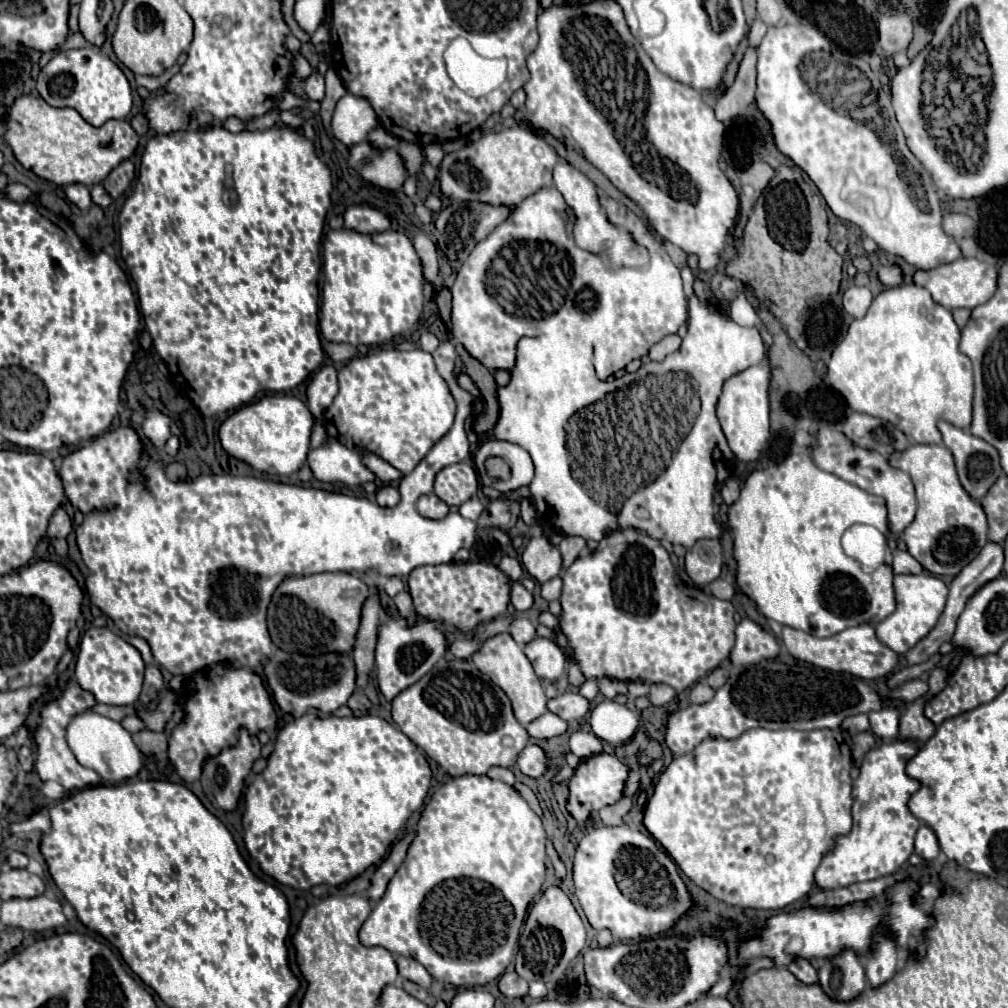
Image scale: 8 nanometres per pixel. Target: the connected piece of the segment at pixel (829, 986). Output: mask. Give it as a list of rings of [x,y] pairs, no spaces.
[[[845,948],[835,956],[823,958],[819,966],[819,984],[833,1000],[851,1000],[859,996],[867,980],[857,952]]]

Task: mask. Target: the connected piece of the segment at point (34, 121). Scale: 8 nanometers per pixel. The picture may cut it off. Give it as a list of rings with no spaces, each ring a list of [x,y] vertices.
[[[39,94],[17,96],[9,112],[1,118],[3,140],[13,150],[19,164],[39,178],[67,184],[99,184],[125,158],[129,158],[139,136],[127,120],[109,120],[101,128],[87,124],[73,108],[51,108]]]

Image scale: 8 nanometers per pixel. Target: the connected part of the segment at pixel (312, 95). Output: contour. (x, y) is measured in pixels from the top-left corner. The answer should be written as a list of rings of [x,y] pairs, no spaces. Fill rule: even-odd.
[[[313,72],[307,80],[305,80],[305,94],[309,96],[309,100],[321,102],[325,96],[325,80],[319,72]]]

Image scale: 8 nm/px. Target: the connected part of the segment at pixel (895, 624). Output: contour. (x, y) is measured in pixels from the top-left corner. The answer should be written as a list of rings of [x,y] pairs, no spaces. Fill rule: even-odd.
[[[923,572],[917,576],[899,574],[899,576],[895,576],[893,584],[895,584],[895,596],[897,596],[897,610],[891,616],[887,616],[883,622],[879,622],[875,632],[877,632],[877,638],[885,646],[895,650],[897,654],[905,654],[923,636],[927,636],[927,632],[931,632],[931,628],[937,624],[937,620],[943,614],[943,608],[947,604],[947,586],[941,578],[937,578],[929,572]]]

